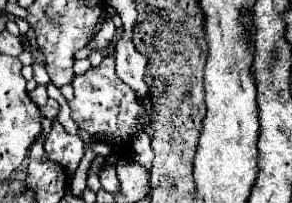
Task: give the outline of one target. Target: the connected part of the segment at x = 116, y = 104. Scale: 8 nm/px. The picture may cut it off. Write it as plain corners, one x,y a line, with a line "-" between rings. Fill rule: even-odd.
106,55
100,67
94,67
84,75
76,75
72,87
74,99
70,101
70,109
74,123
80,129
90,131
96,139
110,143
116,155
126,155
128,147
132,145
132,139
138,133
140,123
144,123
144,129
150,131
150,113
138,103
136,93
116,77
114,55

